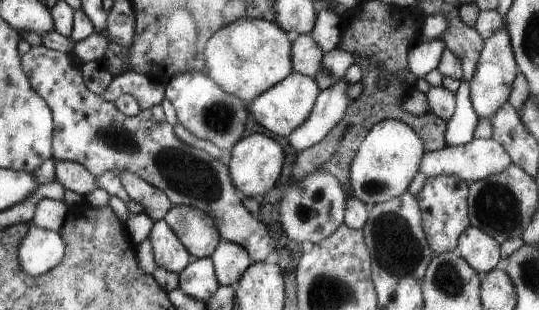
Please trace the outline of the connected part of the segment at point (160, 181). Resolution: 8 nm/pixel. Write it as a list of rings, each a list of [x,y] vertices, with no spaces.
[[[44,45],[32,47],[22,57],[22,67],[32,87],[52,109],[52,159],[80,163],[96,177],[106,169],[140,175],[150,185],[162,189],[172,205],[186,205],[208,213],[216,221],[222,241],[238,243],[254,263],[264,263],[274,251],[274,241],[268,237],[266,227],[246,209],[242,193],[238,193],[230,179],[228,167],[212,157],[212,153],[184,143],[166,121],[162,105],[128,117],[114,103],[106,103],[88,89],[82,71],[70,67],[66,57],[66,53],[52,51]]]

